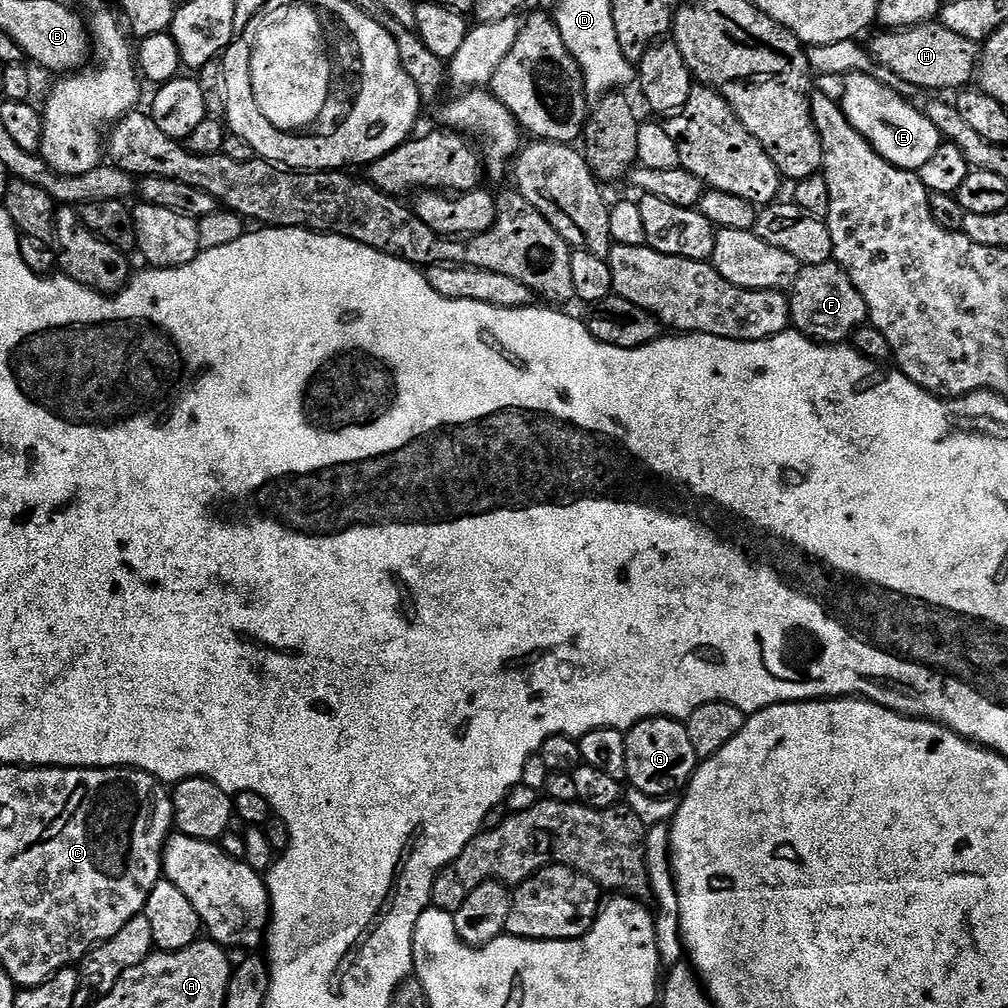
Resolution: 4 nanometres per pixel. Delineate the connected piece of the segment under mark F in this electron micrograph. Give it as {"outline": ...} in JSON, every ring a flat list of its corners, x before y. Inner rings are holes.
{"outline":[[835,262,801,267,798,278,792,283,790,299,792,302,792,324,795,331,803,332,809,340,815,340,821,344,843,345,852,333,857,332,868,320,868,307,862,294,858,294,854,282,850,282,848,273]]}

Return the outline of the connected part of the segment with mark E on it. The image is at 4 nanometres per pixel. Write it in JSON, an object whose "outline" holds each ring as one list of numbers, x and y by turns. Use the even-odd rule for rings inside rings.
{"outline":[[853,72,843,81,844,96,839,97,841,108,852,125,872,143,872,149,894,166,919,170,938,150,942,137,934,122,906,96,899,96,890,86,861,72]]}

